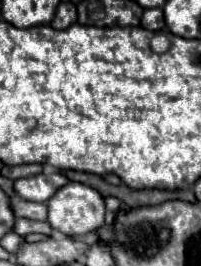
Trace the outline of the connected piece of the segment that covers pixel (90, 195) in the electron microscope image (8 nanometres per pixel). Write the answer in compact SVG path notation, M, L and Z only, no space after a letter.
M69 182L47 200L47 222L53 230L77 238L93 232L105 220L105 204L97 190Z

